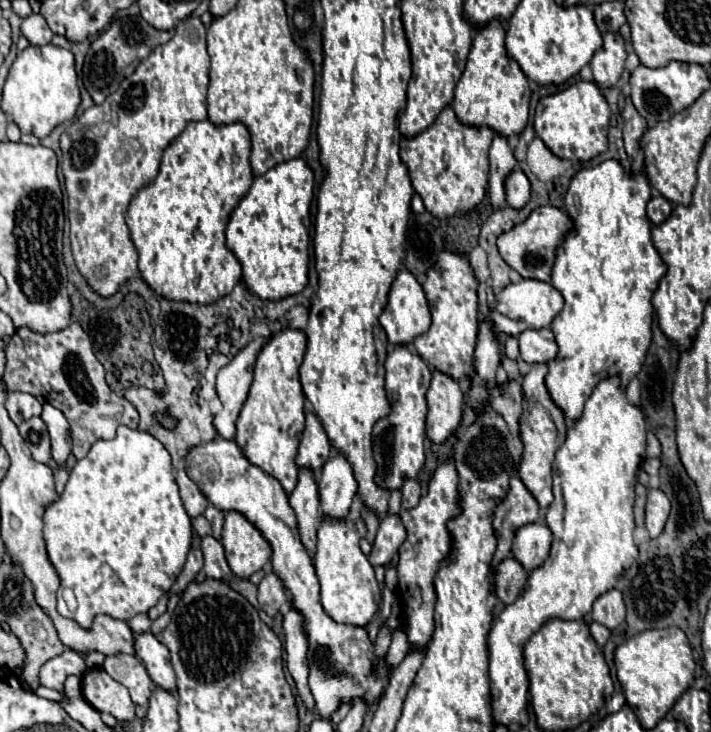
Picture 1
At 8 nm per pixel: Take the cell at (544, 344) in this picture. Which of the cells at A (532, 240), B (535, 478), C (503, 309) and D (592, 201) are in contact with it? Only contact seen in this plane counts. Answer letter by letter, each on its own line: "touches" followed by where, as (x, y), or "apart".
A: apart
B: touches (537, 362)
C: touches (533, 328)
D: touches (556, 344)

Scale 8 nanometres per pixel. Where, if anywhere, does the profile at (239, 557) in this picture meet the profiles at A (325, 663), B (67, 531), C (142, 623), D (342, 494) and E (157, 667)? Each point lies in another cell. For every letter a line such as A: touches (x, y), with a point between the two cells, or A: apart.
A: touches (257, 529)
B: apart
C: apart
D: apart
E: apart

